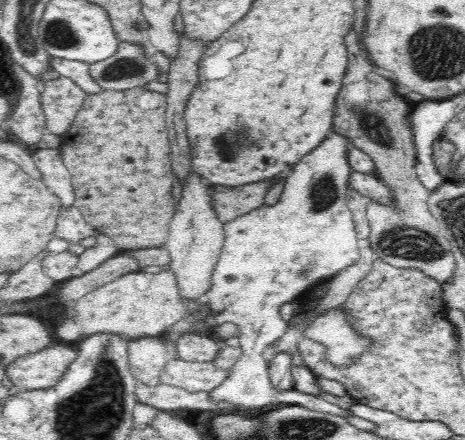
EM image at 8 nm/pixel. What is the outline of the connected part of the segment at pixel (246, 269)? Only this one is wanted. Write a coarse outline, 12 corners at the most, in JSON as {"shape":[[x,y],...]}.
{"shape":[[331,130],[280,200],[225,223],[217,324],[243,352],[214,401],[284,402],[262,352],[280,307],[360,258],[348,209],[351,140]]}

